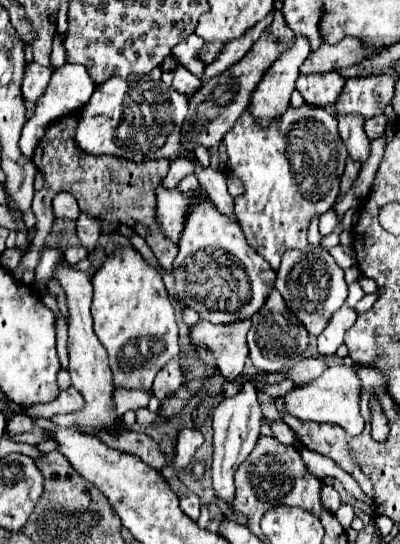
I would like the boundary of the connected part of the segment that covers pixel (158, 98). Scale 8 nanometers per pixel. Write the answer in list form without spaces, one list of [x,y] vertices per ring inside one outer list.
[[[132,73],[128,79],[120,79],[120,77],[110,77],[106,83],[100,83],[94,91],[94,95],[90,97],[88,105],[82,111],[82,119],[78,123],[78,131],[76,131],[76,143],[78,147],[82,147],[82,151],[90,153],[90,155],[118,155],[122,159],[130,159],[130,161],[148,161],[148,159],[188,159],[194,163],[194,175],[200,181],[200,187],[206,189],[206,193],[210,195],[210,199],[214,199],[214,205],[220,211],[226,211],[226,215],[234,217],[234,201],[226,189],[226,177],[222,171],[210,167],[202,167],[200,161],[194,157],[194,153],[186,151],[180,141],[182,141],[182,123],[186,119],[188,113],[188,97],[178,93],[172,87],[164,87],[164,83],[160,81],[158,73],[156,75],[136,75]]]

